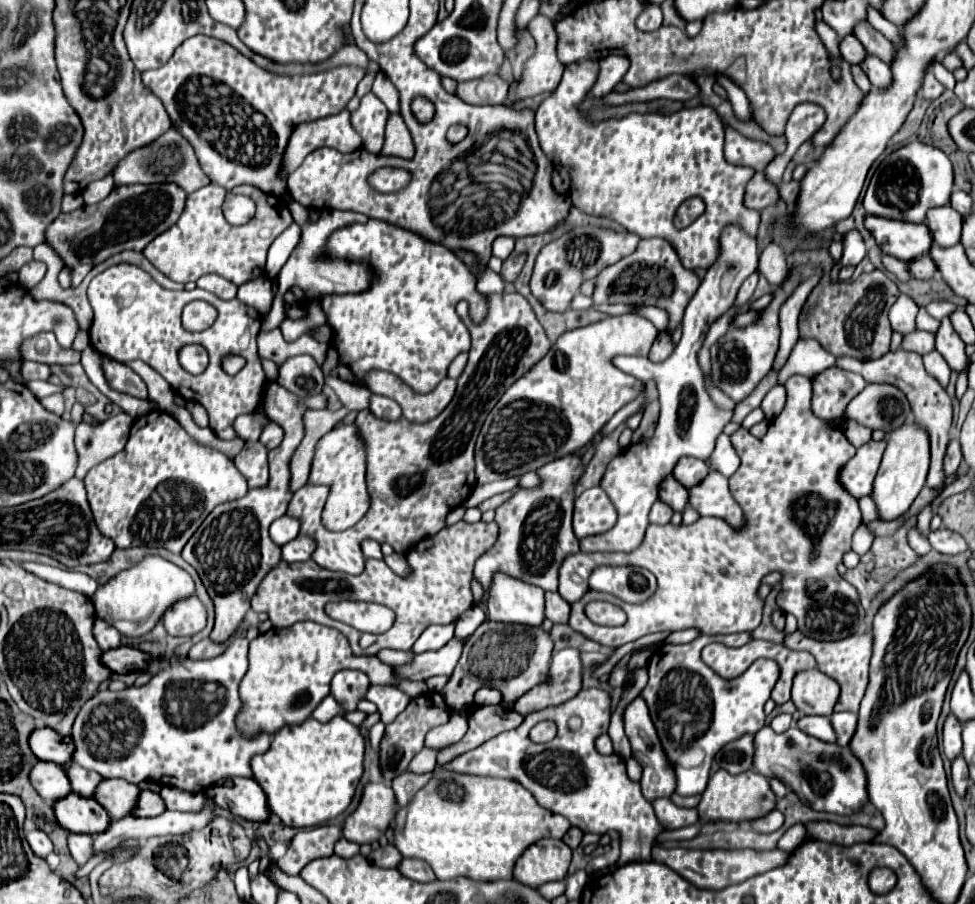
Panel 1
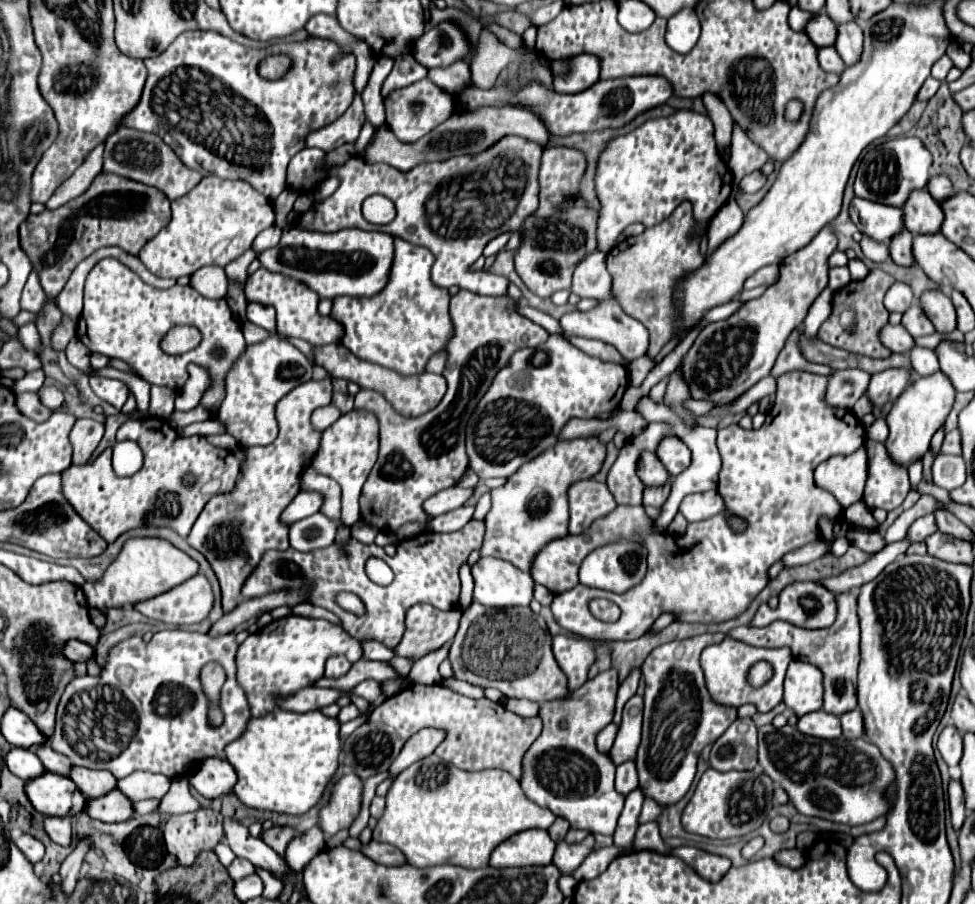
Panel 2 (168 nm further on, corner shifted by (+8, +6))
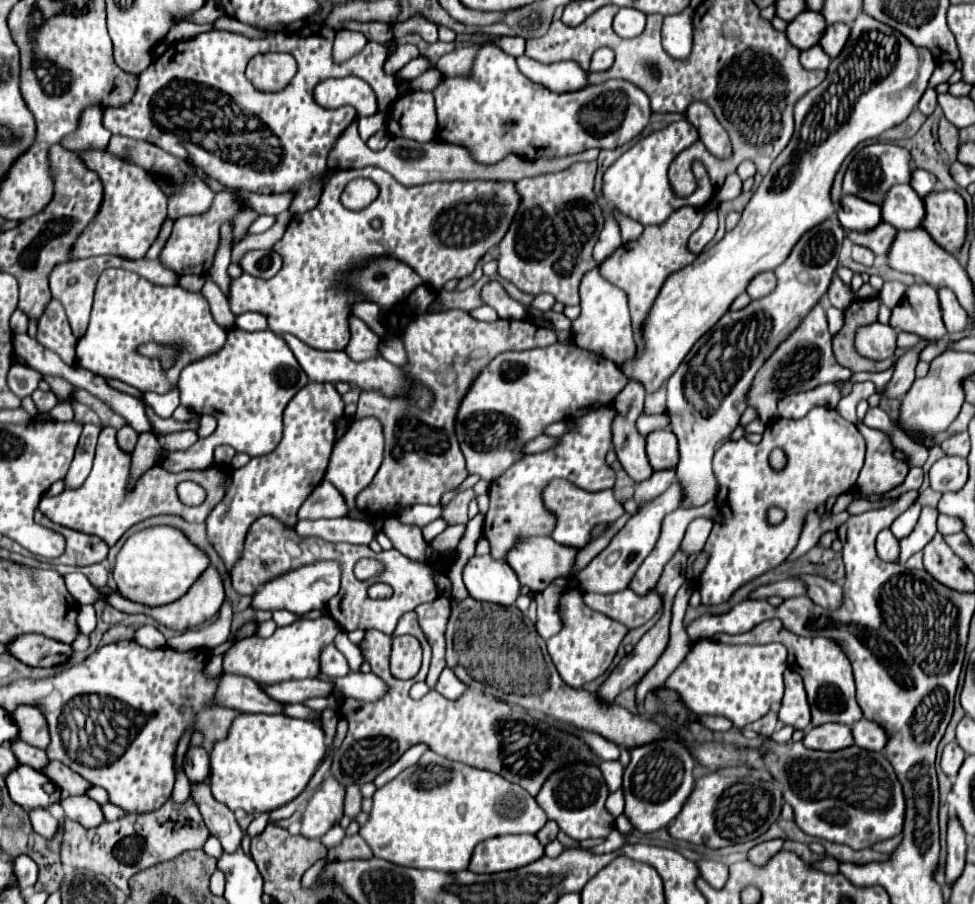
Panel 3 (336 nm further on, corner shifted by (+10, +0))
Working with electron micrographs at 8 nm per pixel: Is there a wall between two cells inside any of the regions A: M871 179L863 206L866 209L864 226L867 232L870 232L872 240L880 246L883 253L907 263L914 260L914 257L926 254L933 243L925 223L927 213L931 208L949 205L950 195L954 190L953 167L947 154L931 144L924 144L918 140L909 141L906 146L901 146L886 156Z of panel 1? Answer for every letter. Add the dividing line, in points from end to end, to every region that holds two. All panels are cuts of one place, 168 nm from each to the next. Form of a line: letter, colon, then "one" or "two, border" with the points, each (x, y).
A: two, border (866, 213), (869, 212), (913, 223), (924, 223)

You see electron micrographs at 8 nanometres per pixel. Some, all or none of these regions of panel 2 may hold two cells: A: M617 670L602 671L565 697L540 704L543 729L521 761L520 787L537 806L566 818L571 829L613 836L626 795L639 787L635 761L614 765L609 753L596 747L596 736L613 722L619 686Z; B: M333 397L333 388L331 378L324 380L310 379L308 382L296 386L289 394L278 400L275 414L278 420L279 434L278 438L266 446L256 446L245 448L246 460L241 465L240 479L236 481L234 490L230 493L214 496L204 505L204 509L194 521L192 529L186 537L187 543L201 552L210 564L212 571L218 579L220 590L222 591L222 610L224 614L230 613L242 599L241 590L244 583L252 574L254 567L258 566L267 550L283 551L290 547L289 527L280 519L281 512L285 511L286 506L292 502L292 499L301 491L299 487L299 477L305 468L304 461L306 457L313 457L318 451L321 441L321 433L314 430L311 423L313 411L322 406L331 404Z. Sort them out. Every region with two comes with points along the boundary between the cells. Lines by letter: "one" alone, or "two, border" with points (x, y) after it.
A: two, border (617, 765), (614, 771), (614, 786), (625, 795)
B: one

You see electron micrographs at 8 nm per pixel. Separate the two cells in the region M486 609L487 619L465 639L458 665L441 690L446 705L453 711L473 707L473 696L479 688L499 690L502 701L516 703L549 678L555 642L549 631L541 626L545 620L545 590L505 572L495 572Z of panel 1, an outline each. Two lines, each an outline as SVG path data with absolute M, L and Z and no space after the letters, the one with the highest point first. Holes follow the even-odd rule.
M495 572L486 609L487 619L540 627L545 620L545 590L505 572Z
M486 619L465 639L458 665L441 690L446 705L453 711L473 707L474 693L482 687L499 690L505 703L516 703L528 691L547 682L554 649L553 637L541 625L533 627Z

